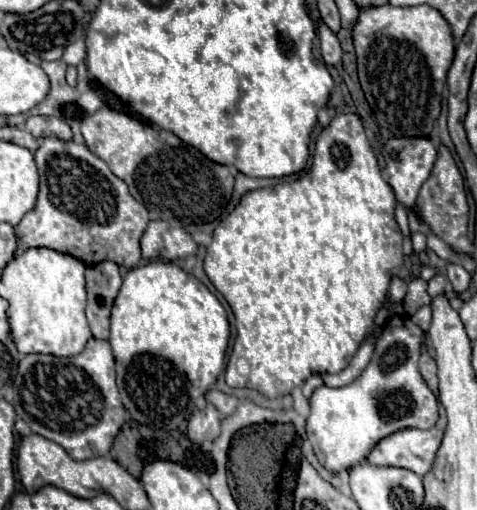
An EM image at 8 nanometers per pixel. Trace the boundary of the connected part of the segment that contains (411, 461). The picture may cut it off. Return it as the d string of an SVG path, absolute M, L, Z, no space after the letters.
M440 405L440 419L430 429L414 429L394 431L386 439L380 439L370 451L368 461L372 465L390 465L404 467L414 471L416 475L426 475L434 463L434 455L440 447L442 435L446 429L446 413Z

